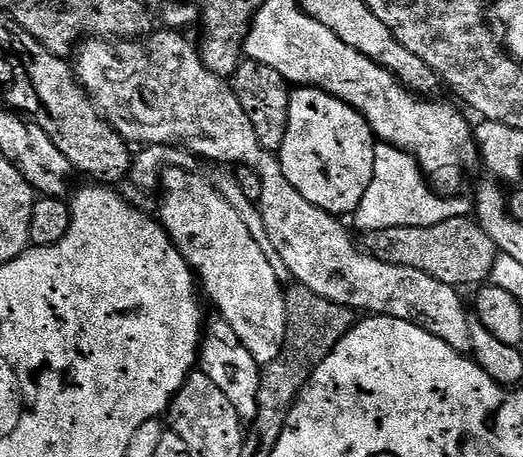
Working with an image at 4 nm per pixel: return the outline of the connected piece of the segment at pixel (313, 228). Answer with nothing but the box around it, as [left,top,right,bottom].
[76,29,472,353]

